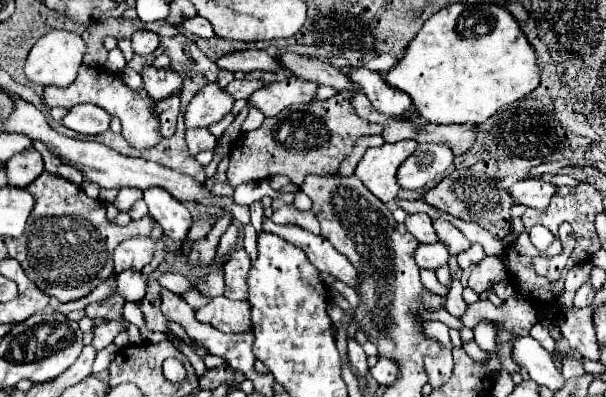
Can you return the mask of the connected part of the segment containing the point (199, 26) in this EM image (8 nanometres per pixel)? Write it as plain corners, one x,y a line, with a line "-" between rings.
193,16
193,18
185,18
185,22
181,22
181,26
197,36
203,36
203,38
211,38
215,36
213,28
211,28
211,22
201,18
201,16

